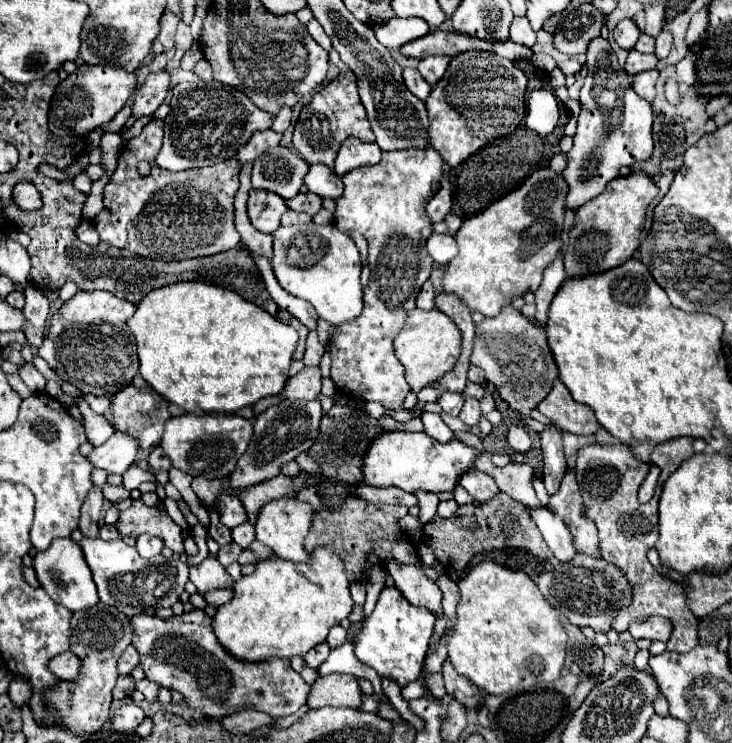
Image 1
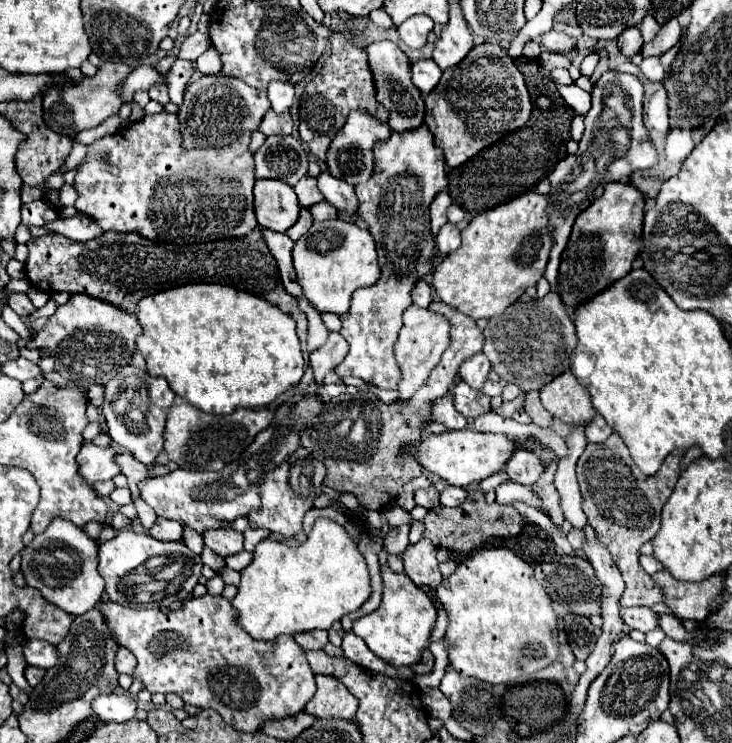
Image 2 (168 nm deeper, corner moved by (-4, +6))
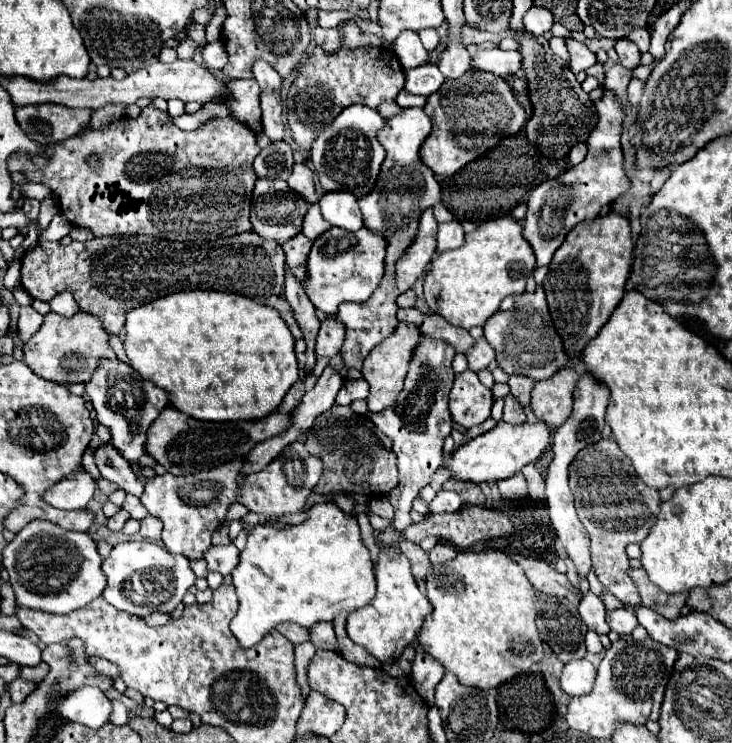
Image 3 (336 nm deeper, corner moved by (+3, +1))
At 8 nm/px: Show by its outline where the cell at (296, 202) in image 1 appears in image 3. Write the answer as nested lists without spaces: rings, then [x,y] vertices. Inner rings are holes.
[[[294,165],[292,175],[288,177],[288,185],[292,191],[298,191],[302,199],[308,203],[318,203],[318,195],[314,191],[314,175],[306,165]]]

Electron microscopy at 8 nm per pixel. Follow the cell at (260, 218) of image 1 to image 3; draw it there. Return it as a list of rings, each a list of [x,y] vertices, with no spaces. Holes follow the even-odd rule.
[[[258,179],[254,193],[252,193],[252,207],[250,207],[250,223],[258,235],[264,239],[274,239],[276,243],[284,243],[292,239],[302,229],[302,219],[306,215],[308,203],[290,191],[286,181],[280,179]]]

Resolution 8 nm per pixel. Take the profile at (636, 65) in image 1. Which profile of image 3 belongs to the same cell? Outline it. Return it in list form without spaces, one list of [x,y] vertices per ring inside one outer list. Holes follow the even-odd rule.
[[[674,5],[670,11],[662,13],[656,23],[654,23],[654,29],[652,29],[652,45],[648,49],[648,53],[654,57],[654,61],[658,63],[658,59],[662,59],[664,55],[664,43],[666,43],[666,37],[672,33],[672,29],[680,23],[680,17],[682,17],[682,9],[678,5]]]

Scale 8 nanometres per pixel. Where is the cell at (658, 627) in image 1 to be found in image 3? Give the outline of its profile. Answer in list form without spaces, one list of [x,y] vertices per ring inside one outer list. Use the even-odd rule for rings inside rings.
[[[616,609],[616,611],[608,613],[606,621],[608,621],[610,629],[616,631],[616,633],[620,633],[620,635],[632,633],[636,629],[636,625],[638,625],[636,615],[632,611],[628,611],[628,609]]]

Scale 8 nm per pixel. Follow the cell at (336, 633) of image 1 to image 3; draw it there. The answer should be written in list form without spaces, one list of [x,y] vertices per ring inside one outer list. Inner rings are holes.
[[[324,621],[316,623],[314,627],[310,627],[310,637],[312,637],[312,643],[316,645],[316,649],[336,649],[336,645],[338,645],[332,623],[324,623]]]

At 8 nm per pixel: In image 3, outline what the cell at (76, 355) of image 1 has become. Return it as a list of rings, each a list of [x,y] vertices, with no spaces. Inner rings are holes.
[[[78,311],[72,317],[48,313],[42,327],[24,343],[24,363],[42,379],[62,385],[88,383],[98,367],[98,359],[116,359],[114,349],[108,343],[110,333],[104,331],[102,321],[86,311]]]

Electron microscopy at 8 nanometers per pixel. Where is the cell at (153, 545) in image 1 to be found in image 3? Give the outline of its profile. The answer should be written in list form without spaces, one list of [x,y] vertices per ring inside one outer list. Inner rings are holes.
[[[148,515],[148,517],[144,517],[142,521],[140,521],[140,535],[144,537],[144,539],[152,539],[152,541],[156,541],[156,539],[160,539],[160,533],[162,533],[162,521],[160,519],[154,519],[152,515]]]

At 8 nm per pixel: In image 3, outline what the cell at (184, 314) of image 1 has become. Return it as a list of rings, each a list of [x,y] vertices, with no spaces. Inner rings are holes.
[[[192,290],[186,293],[174,293],[162,299],[156,299],[154,303],[142,305],[138,309],[132,309],[126,315],[126,341],[124,341],[130,365],[138,371],[138,375],[142,379],[152,381],[158,387],[163,388],[169,396],[169,403],[172,403],[176,409],[180,409],[182,413],[194,417],[194,419],[206,419],[206,421],[256,421],[262,419],[270,413],[274,413],[278,409],[278,405],[282,403],[286,391],[298,381],[298,365],[296,365],[296,357],[294,357],[294,337],[288,331],[288,325],[284,323],[284,319],[278,315],[278,311],[274,311],[272,307],[266,305],[258,305],[252,299],[246,299],[242,295],[236,293],[216,293],[210,290]]]

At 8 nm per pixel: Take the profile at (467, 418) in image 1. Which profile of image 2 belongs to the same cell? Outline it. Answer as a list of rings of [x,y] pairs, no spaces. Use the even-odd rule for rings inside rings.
[[[483,352],[467,358],[467,360],[461,364],[461,368],[459,368],[461,378],[463,378],[469,386],[475,386],[475,388],[483,388],[483,382],[487,380],[489,370],[491,370],[491,362],[489,362],[489,358],[487,358]]]

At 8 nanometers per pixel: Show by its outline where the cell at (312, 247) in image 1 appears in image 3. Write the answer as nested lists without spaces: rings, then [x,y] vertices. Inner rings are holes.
[[[332,227],[320,235],[312,243],[306,263],[306,279],[302,281],[302,287],[312,305],[326,315],[334,315],[338,305],[344,301],[368,299],[384,275],[384,249],[386,239],[368,231],[366,227],[356,233]]]

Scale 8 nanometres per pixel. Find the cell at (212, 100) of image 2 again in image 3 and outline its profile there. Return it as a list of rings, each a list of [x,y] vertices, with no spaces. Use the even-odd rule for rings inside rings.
[[[238,79],[228,81],[230,99],[226,99],[226,107],[234,121],[244,123],[252,131],[260,133],[260,87],[254,79]]]

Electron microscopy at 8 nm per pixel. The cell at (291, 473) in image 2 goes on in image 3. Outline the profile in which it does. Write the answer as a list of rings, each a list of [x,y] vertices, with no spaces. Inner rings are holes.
[[[296,441],[286,447],[264,471],[248,475],[240,485],[240,501],[248,511],[266,515],[266,517],[284,517],[286,513],[298,513],[304,509],[314,485],[322,477],[322,461],[306,451],[306,447]]]

